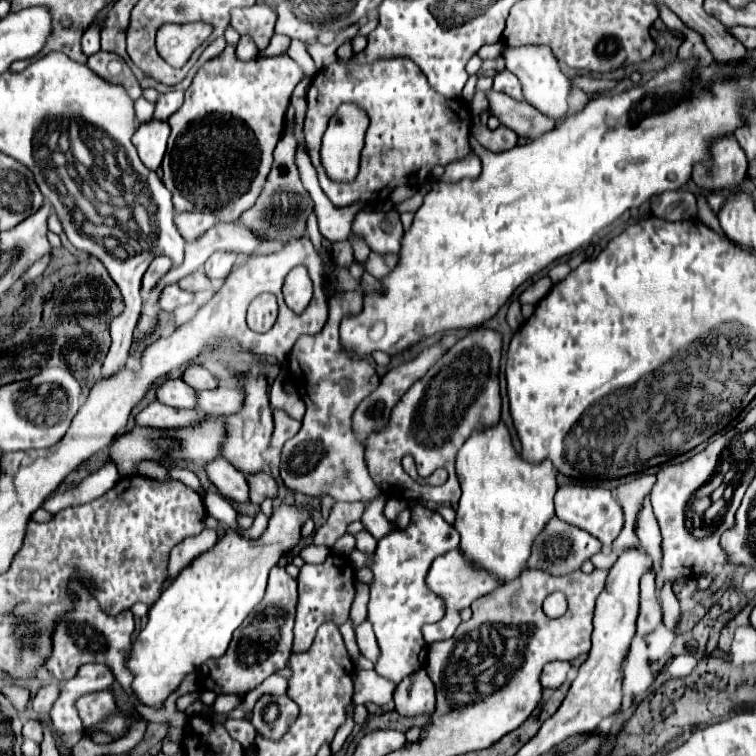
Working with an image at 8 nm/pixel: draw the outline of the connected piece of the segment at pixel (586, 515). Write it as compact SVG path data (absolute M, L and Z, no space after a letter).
M561 486L555 494L555 516L567 524L573 524L581 530L587 530L591 536L601 540L609 550L623 528L621 506L613 500L611 492L605 488L583 488L583 486Z

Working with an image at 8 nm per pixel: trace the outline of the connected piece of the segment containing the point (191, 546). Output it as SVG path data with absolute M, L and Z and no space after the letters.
M203 530L201 534L193 538L185 538L185 542L177 544L171 550L171 560L169 560L169 580L173 580L187 564L191 564L199 554L205 550L213 548L217 542L217 532L215 530Z

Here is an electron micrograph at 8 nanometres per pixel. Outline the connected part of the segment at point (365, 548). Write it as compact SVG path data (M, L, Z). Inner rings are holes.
M359 532L357 534L357 550L365 552L367 556L373 556L377 548L377 540L369 532Z

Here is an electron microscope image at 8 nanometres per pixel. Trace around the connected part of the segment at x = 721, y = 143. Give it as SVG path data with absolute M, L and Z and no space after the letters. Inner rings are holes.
M733 136L729 138L719 138L713 144L713 166L711 170L707 170L705 166L697 166L693 170L693 182L699 188L707 188L707 190L721 190L721 188L739 188L741 182L747 178L747 158L745 152L741 150L741 146L737 144L737 140Z

